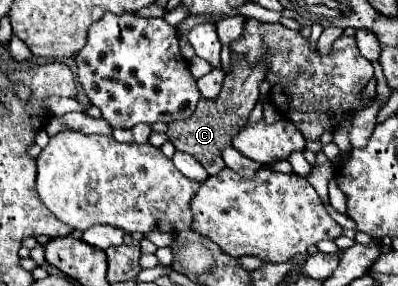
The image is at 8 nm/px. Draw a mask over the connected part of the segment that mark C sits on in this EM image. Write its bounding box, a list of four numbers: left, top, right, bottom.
[166,56,266,176]

